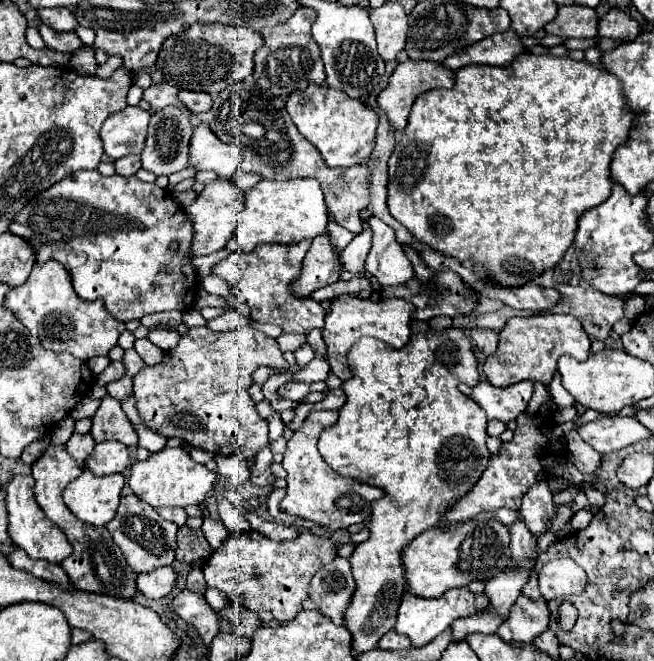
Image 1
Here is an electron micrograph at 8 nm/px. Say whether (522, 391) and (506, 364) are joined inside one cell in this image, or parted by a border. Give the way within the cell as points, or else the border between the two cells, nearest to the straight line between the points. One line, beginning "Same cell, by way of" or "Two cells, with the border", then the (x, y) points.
Two cells, with the border (484, 379), (499, 388), (506, 388), (522, 381), (534, 383)

